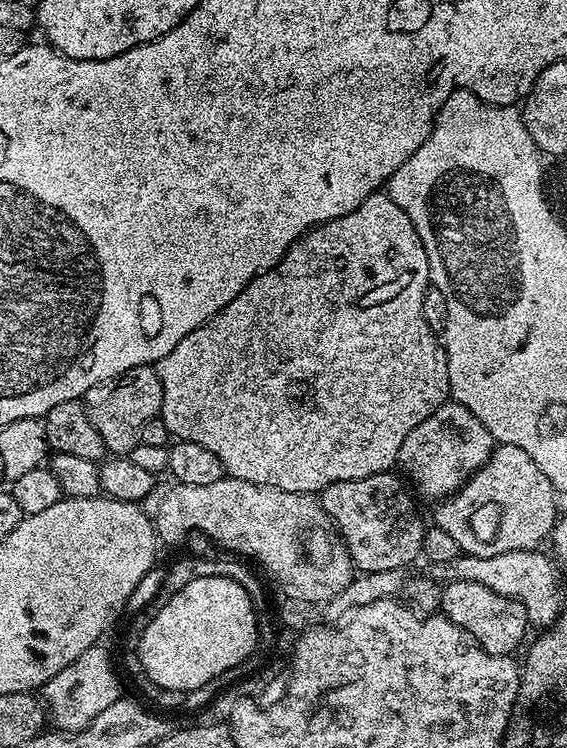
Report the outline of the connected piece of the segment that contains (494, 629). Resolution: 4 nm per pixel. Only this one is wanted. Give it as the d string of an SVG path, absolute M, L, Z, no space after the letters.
M447 581L440 589L439 611L447 620L454 622L454 626L470 634L470 638L474 638L476 644L482 646L482 650L495 656L515 653L515 648L520 643L525 643L524 635L530 632L524 607L517 600L511 600L490 590L490 586L482 586L482 582Z

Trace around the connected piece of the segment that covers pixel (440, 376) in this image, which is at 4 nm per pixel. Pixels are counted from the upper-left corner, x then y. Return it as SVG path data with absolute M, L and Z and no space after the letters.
M387 191L375 192L362 206L342 218L334 218L312 228L305 236L295 240L286 255L273 268L266 269L218 314L214 314L198 330L186 334L166 358L156 365L156 373L162 382L162 406L159 419L164 421L169 433L176 440L198 442L206 446L210 454L222 462L225 473L233 480L254 482L258 486L270 486L291 492L318 494L334 482L346 482L354 478L370 478L379 472L395 469L399 450L407 435L420 422L430 418L449 399L448 363L441 337L426 326L422 318L422 298L430 286L428 259L422 246L422 238L414 230L414 222L406 218L406 210L391 200Z

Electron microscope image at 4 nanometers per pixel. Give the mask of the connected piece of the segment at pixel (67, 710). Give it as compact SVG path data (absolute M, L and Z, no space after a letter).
M104 646L86 650L86 654L66 666L66 670L58 670L58 674L54 674L54 678L50 678L50 682L42 689L42 700L46 705L47 715L51 723L53 720L56 723L53 725L62 732L77 732L90 726L90 722L94 722L94 718L98 718L98 714L102 714L102 710L110 706L110 702L121 699L121 696L116 668L112 665Z

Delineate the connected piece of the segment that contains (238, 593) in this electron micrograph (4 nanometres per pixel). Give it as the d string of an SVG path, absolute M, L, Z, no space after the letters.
M197 578L195 582L182 586L182 590L169 598L166 606L148 622L141 635L136 652L140 656L143 675L158 689L178 691L181 694L198 689L212 678L217 678L224 670L238 666L257 651L259 626L256 612L258 608L252 603L250 594L246 594L246 590L242 590L242 586L230 578Z

